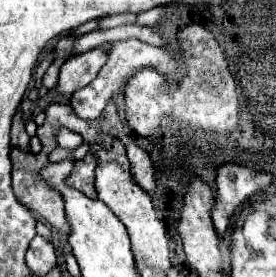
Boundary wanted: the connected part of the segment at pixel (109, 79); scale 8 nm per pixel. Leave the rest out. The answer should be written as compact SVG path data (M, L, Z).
M127 39L127 41L113 41L111 43L111 49L107 51L107 61L105 65L101 67L99 75L91 81L91 85L79 89L73 93L71 97L71 107L75 111L77 117L81 119L99 119L103 109L113 101L113 95L117 91L123 91L123 87L127 85L127 81L141 69L155 69L159 71L165 79L169 81L179 81L183 75L185 75L185 69L181 67L181 63L175 59L175 55L171 55L169 51L165 51L163 47L155 47L155 45L149 45L145 41L139 41L139 39Z

